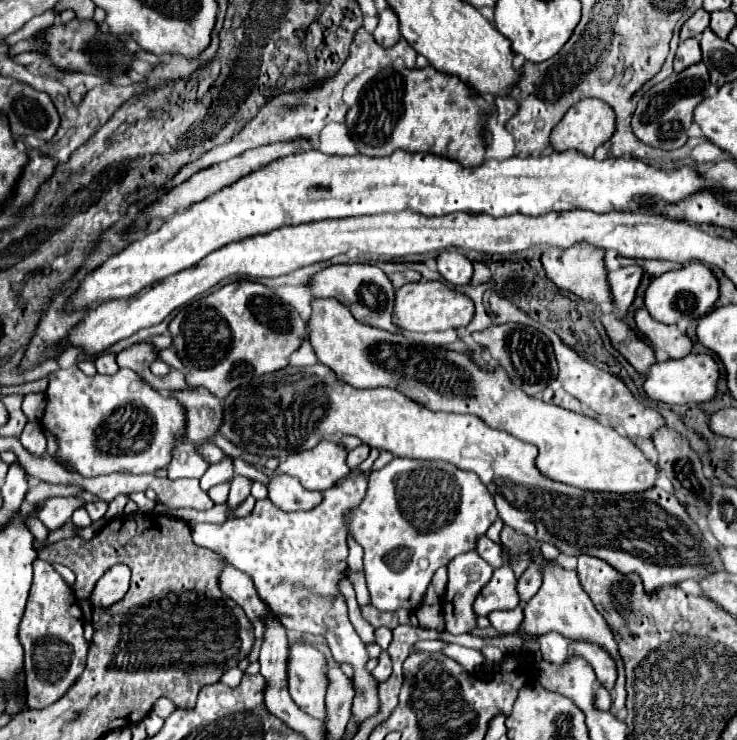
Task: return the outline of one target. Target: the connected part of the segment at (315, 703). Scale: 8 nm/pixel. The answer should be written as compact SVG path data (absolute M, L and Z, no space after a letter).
M302 640L290 642L288 688L296 706L312 718L324 720L324 696L328 688L324 654Z

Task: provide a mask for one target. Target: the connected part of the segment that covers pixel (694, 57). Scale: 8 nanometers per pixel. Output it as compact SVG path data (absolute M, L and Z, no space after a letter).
M696 38L680 42L680 46L676 50L676 58L674 58L674 72L682 72L684 68L688 68L692 64L698 64L700 58L702 58L700 42Z

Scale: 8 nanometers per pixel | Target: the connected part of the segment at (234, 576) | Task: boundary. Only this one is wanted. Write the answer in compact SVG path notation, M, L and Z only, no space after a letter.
M224 562L222 572L218 576L218 584L220 584L220 590L230 600L234 600L252 622L260 620L260 612L264 612L266 604L258 598L256 588L252 584L252 578L248 574L244 574L238 568L234 568L232 564Z

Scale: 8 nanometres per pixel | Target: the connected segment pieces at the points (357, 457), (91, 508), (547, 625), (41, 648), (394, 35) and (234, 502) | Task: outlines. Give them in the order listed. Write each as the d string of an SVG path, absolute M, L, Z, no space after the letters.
M360 444L358 448L354 448L354 450L348 452L348 460L346 460L346 464L350 466L350 470L354 470L360 462L364 462L364 460L368 458L368 454L370 454L368 444Z
M96 500L96 502L86 504L86 510L88 510L90 518L104 518L104 514L106 514L106 510L108 510L108 504L102 502L102 500Z
M532 550L530 554L530 562L540 566L542 572L542 586L536 592L536 596L526 604L524 608L524 624L522 630L528 634L544 634L550 630L560 632L562 636L566 636L568 640L594 640L596 644L608 648L608 652L618 660L618 680L616 680L616 692L614 692L614 702L612 702L612 712L620 718L626 716L626 690L624 690L624 668L622 668L622 660L618 656L618 648L616 648L616 640L604 620L604 616L594 608L592 600L588 598L588 594L582 590L576 570L566 570L562 566L556 564L544 564L546 560L542 558L542 554L538 550Z
M34 560L34 582L26 612L20 622L20 642L24 646L26 700L28 708L46 708L60 700L78 680L86 666L88 642L84 638L84 616L72 588L46 560Z
M386 8L384 12L380 12L380 24L374 30L374 38L382 48L392 48L398 40L400 40L400 28L398 28L398 20L396 14Z
M236 476L232 480L232 486L230 486L230 496L228 496L228 508L230 508L230 514L228 518L234 518L232 512L250 496L250 484L252 480L250 478L242 478L242 476Z

